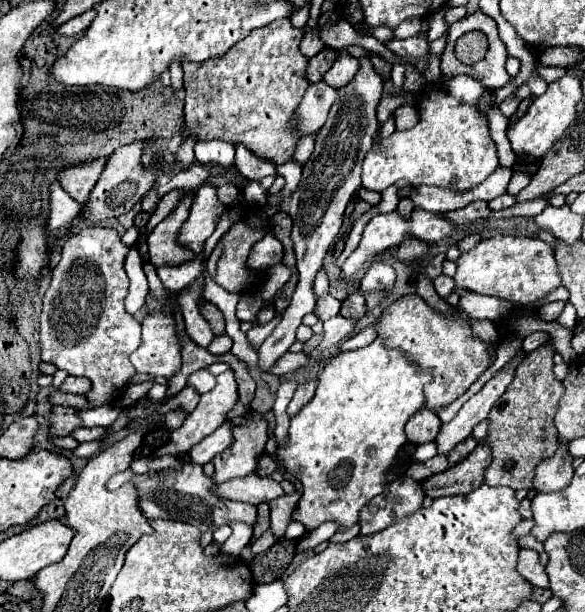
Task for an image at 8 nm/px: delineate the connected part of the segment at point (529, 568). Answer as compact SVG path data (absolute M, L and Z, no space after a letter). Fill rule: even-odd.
M521 548L519 552L519 562L517 562L517 572L529 580L533 586L539 586L539 588L549 588L547 584L547 572L545 568L539 564L539 554L535 550L527 550L527 548Z

